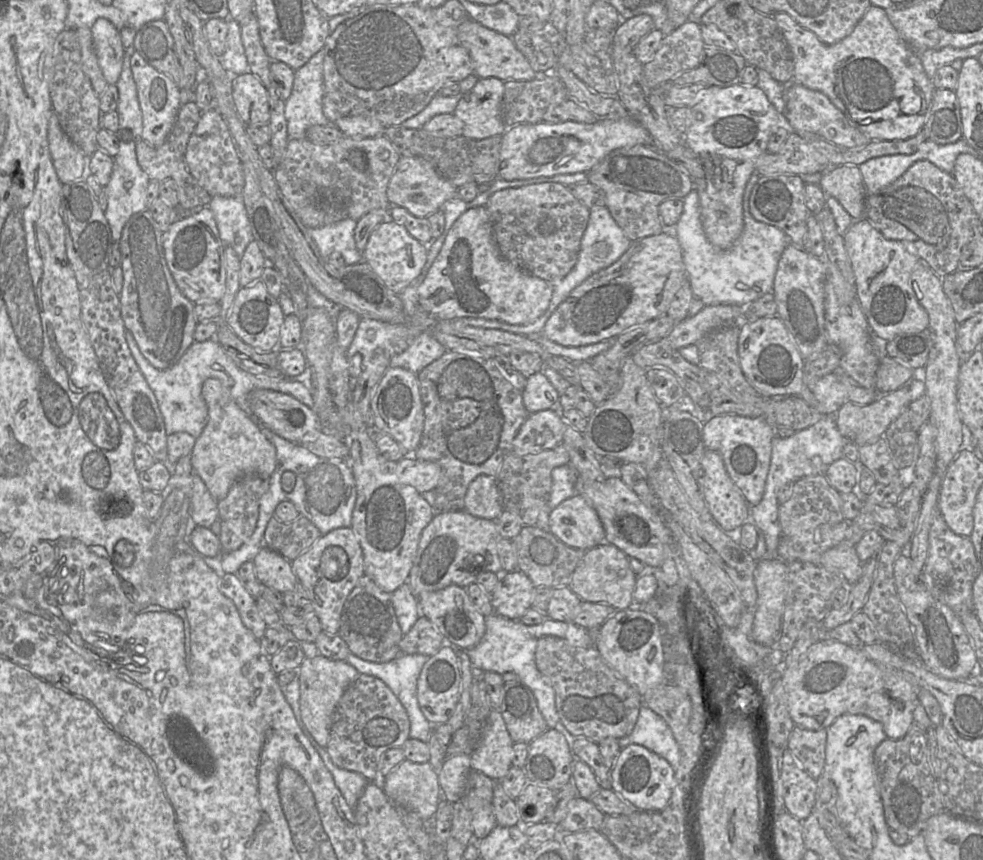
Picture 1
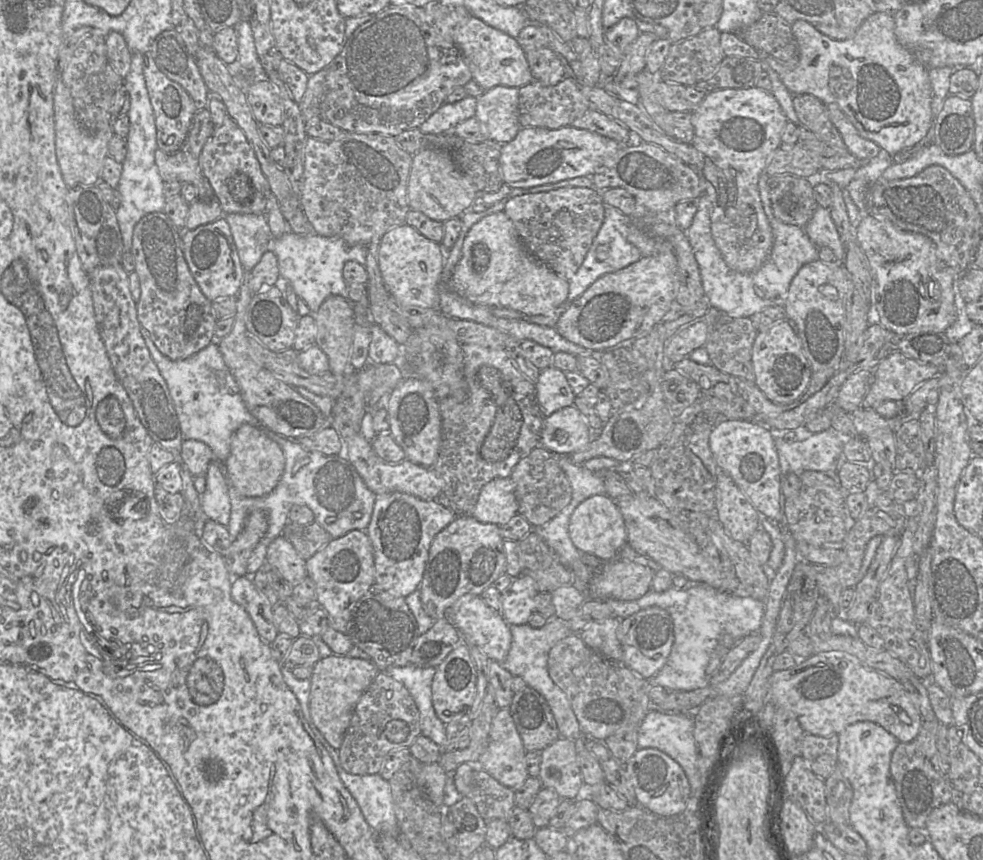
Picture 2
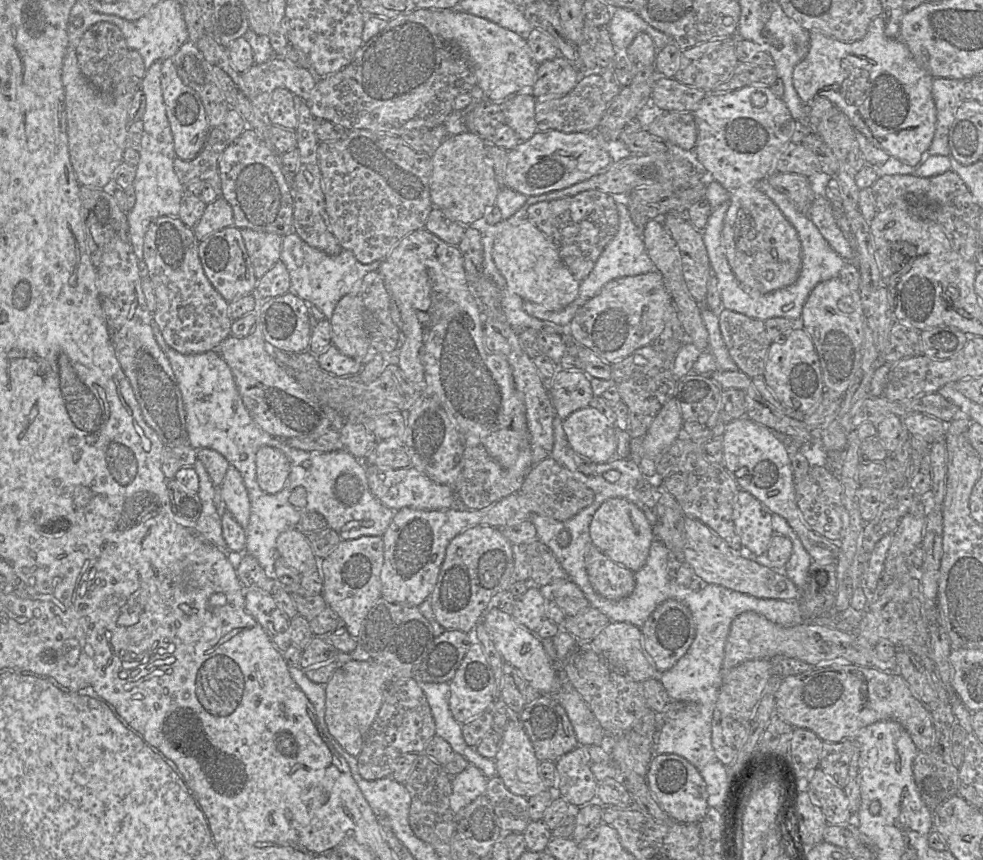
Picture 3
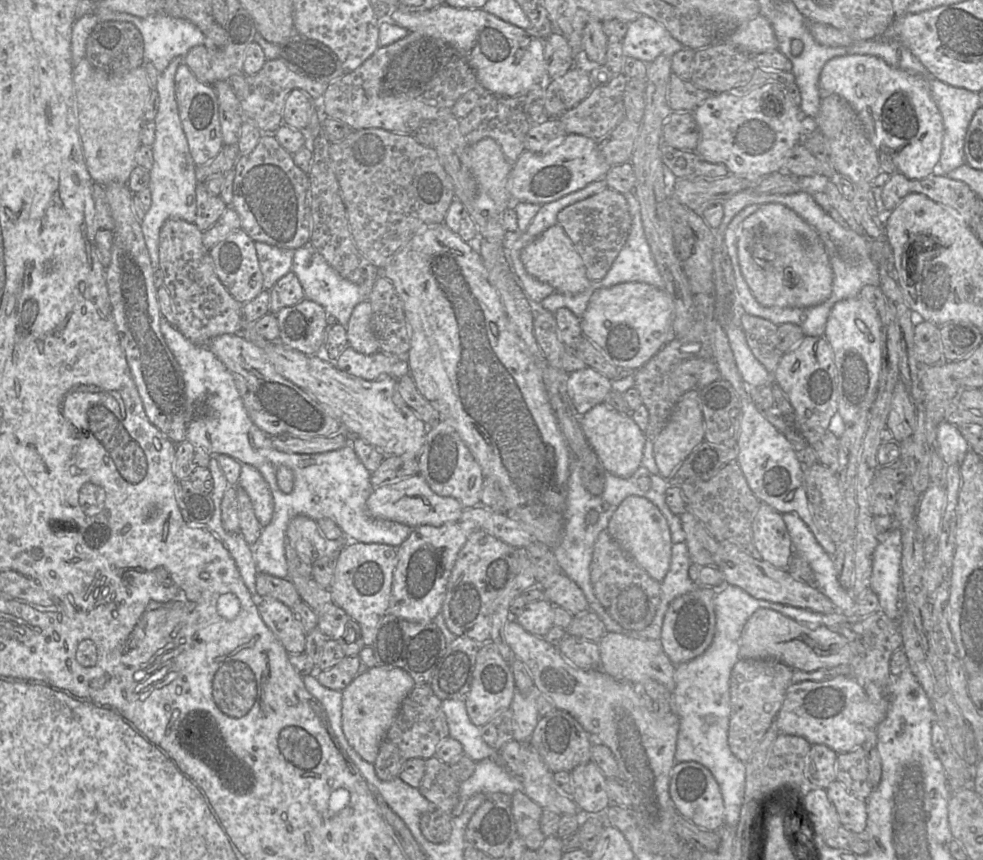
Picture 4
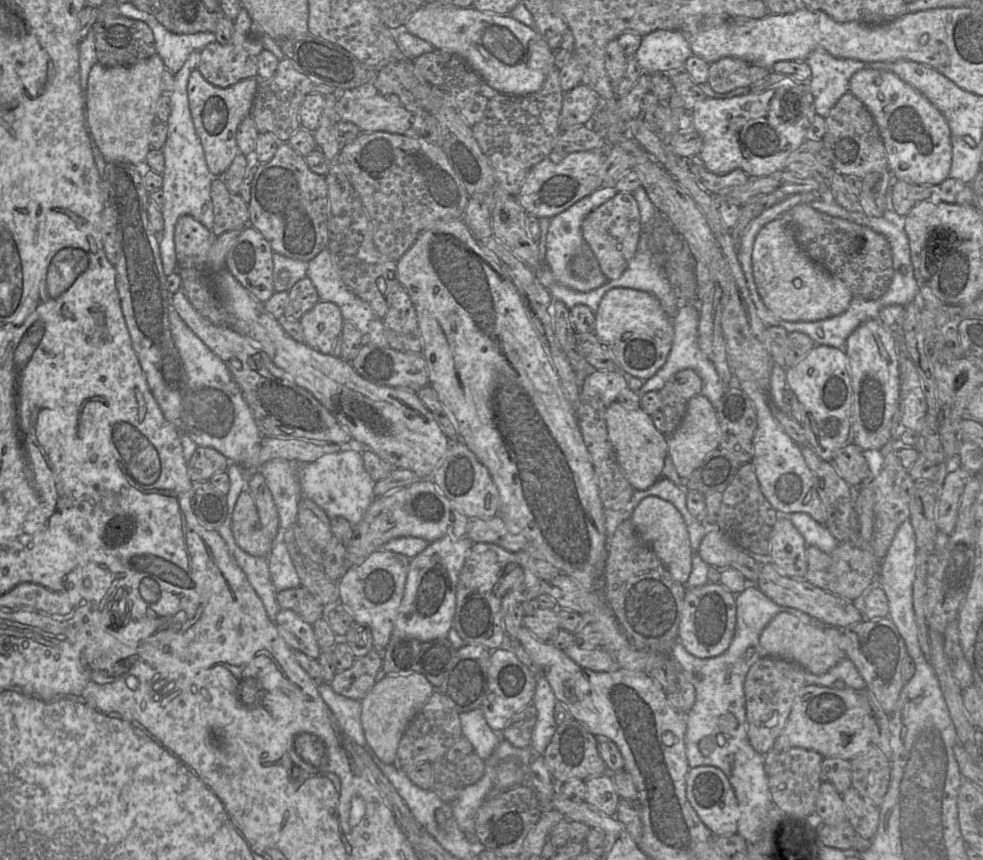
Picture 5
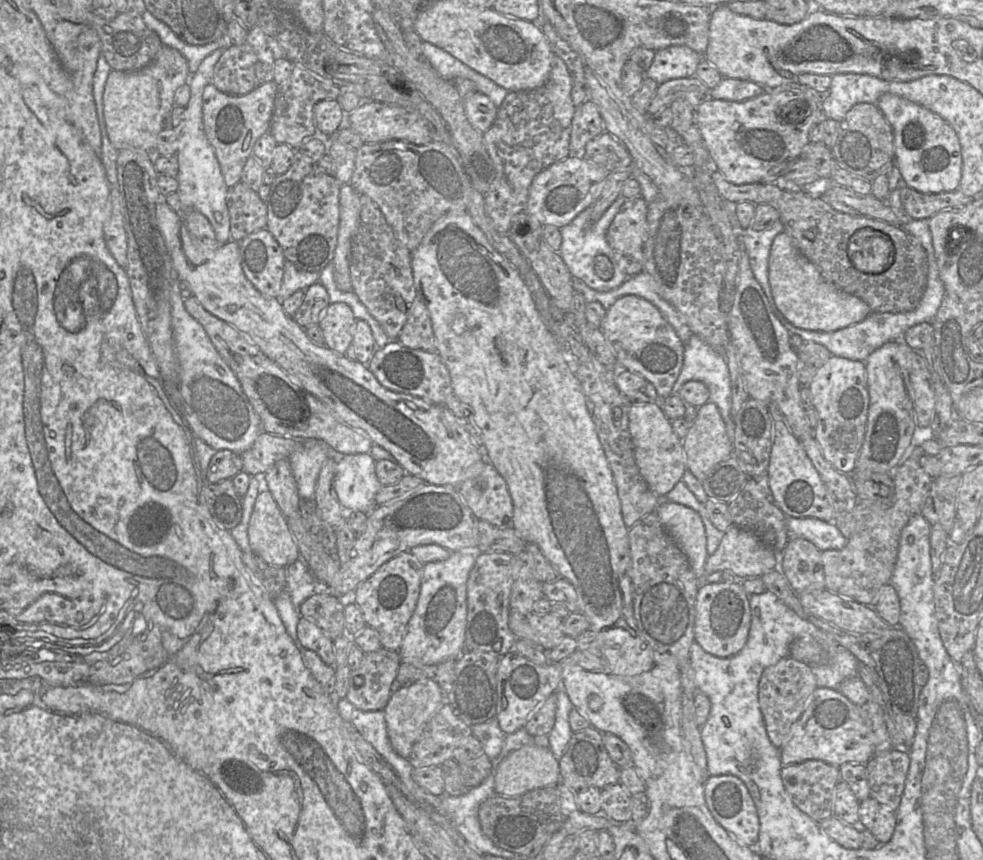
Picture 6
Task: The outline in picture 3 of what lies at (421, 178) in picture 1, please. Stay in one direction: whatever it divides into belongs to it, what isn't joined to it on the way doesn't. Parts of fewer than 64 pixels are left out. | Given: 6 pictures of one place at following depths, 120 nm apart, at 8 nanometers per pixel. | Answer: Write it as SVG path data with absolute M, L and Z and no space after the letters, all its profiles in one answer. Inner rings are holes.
M465 131L445 138L431 155L431 201L434 208L441 210L443 215L452 222L469 226L470 224L482 219L487 210L495 206L495 201L501 188L496 181L491 161L486 157L486 144L487 142L481 136Z

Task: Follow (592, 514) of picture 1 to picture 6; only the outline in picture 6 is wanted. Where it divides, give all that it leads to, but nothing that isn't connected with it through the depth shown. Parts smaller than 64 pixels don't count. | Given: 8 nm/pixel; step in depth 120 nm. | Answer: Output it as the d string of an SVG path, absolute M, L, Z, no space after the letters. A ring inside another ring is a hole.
M663 500L654 513L688 558L694 574L701 578L709 556L701 516L692 508L669 500Z

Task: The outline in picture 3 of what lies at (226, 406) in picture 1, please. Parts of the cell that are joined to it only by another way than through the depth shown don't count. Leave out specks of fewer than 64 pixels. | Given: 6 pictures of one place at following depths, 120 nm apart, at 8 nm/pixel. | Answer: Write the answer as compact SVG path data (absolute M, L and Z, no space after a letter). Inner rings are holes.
M263 446L255 457L256 480L263 492L276 494L280 492L290 473L287 457L278 449Z

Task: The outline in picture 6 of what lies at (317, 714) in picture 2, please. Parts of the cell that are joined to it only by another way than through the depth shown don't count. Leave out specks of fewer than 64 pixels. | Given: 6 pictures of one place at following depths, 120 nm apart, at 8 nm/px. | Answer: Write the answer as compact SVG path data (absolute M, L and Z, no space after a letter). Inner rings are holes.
M424 679L393 691L382 711L385 716L389 741L397 754L408 759L412 747L425 725L443 703L443 691L435 681L430 679Z

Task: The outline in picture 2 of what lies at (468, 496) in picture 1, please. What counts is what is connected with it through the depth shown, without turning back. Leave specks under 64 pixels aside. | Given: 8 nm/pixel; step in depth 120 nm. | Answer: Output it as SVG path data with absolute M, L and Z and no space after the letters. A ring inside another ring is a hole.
M497 478L481 489L472 516L482 523L502 526L517 514L514 483L510 478Z

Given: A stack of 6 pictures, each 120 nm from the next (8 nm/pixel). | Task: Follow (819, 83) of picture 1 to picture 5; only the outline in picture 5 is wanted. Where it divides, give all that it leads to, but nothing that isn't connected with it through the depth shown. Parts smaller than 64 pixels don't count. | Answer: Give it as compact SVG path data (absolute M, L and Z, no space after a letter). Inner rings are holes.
M876 69L856 72L850 79L849 92L872 114L887 153L887 167L896 180L935 185L950 177L950 128L942 113L924 95L894 73Z

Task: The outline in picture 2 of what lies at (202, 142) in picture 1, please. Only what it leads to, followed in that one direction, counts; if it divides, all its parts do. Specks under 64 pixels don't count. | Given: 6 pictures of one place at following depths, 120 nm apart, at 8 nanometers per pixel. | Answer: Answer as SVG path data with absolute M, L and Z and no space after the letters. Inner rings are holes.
M230 117L215 128L205 143L199 166L211 184L214 197L219 201L224 214L264 215L271 193L269 183L244 132Z

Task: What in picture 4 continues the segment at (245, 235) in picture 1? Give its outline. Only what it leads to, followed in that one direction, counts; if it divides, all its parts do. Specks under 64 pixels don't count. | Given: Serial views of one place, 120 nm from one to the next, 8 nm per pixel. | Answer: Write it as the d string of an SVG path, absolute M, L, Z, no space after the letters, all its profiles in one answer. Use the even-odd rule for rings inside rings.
M255 241L255 249L263 274L263 287L269 291L280 278L292 271L294 251L260 241Z

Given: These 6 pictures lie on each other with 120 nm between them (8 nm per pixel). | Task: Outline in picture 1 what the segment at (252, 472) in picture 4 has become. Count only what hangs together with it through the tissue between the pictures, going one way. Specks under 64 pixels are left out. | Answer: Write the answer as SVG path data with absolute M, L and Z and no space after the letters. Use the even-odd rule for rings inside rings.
M194 475L191 493L191 519L200 527L209 528L219 520L217 500L211 495L203 480Z

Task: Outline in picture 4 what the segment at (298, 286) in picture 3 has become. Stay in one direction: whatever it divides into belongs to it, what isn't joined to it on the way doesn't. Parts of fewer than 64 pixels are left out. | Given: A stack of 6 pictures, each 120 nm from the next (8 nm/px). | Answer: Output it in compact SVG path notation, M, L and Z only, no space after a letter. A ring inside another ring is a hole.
M310 243L294 250L292 271L303 287L305 299L320 304L337 324L342 324L344 327L354 307L363 301L368 301L373 287L373 279L365 279L363 284L355 284L343 278Z

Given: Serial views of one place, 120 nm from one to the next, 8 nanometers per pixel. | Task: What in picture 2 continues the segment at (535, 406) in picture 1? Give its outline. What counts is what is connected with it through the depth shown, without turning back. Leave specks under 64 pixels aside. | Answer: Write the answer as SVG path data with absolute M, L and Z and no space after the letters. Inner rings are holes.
M553 366L542 370L535 385L537 400L544 417L562 408L574 406L576 395L562 370Z

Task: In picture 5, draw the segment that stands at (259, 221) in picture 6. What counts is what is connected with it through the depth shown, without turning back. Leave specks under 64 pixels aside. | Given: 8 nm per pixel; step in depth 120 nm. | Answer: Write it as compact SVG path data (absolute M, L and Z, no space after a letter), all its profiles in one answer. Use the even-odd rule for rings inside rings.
M220 178L211 184L214 222L212 233L219 236L230 230L243 229L249 225L249 209L238 193L230 192Z

